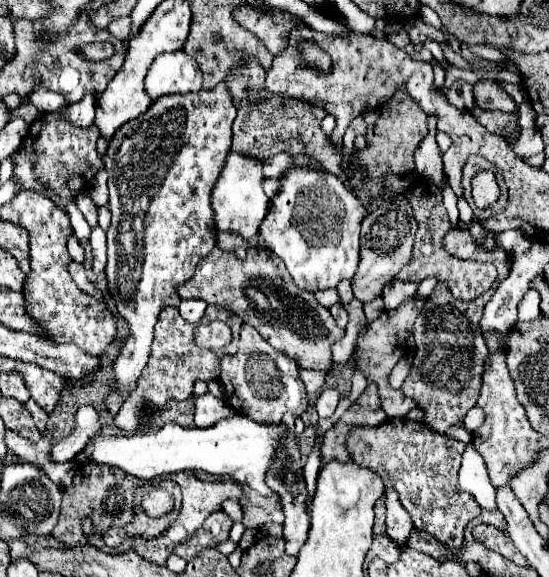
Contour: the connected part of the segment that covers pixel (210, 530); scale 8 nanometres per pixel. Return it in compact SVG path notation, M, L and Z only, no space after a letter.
M224 511L212 513L206 523L182 545L174 549L174 553L186 561L194 559L204 547L218 547L222 541L230 539L230 527L232 519Z

